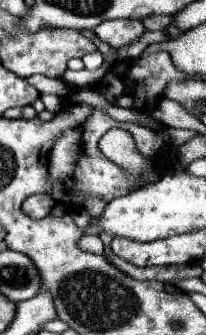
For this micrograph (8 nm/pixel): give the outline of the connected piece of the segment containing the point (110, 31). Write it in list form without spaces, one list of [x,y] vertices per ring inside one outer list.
[[[112,19],[112,21],[104,21],[100,23],[94,33],[108,45],[112,45],[114,49],[130,45],[132,41],[136,41],[138,37],[144,35],[144,25],[140,19]]]

